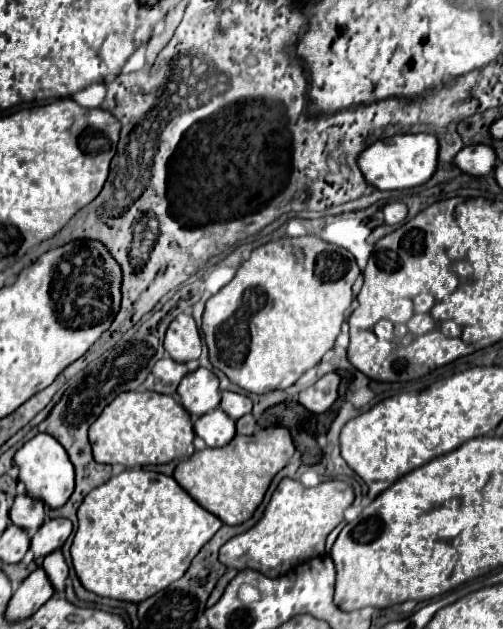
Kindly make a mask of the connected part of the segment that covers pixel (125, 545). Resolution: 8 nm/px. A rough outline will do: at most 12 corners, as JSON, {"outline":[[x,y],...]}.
{"outline":[[122,471],[86,495],[80,583],[140,603],[222,521],[172,477]]}

